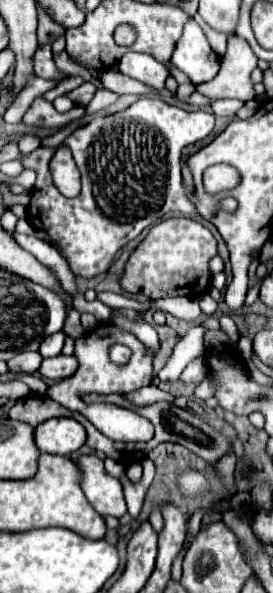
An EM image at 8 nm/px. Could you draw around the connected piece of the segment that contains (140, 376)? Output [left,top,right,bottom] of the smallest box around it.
[47,323,153,411]

